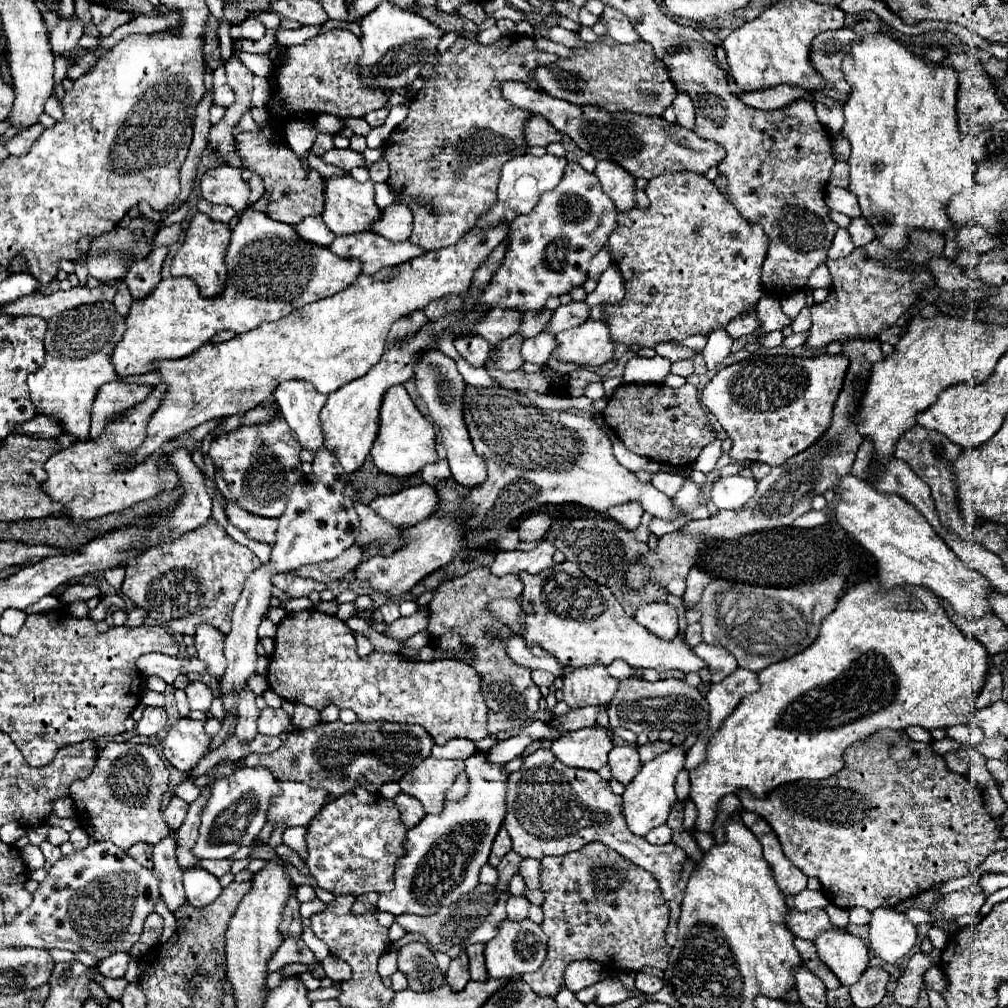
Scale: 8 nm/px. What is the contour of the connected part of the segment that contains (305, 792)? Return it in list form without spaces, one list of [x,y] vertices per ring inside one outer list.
[[[280,782],[282,794],[270,800],[268,822],[274,826],[308,826],[328,796],[326,790],[308,788],[302,782]]]

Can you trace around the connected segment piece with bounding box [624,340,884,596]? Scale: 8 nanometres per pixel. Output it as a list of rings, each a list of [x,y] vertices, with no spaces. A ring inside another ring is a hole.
[[[852,340],[846,346],[842,346],[842,354],[850,360],[850,366],[848,366],[840,396],[834,404],[832,424],[826,428],[826,432],[810,448],[792,456],[790,460],[786,460],[786,464],[774,466],[766,478],[758,480],[756,492],[760,492],[760,496],[754,496],[756,500],[750,500],[744,508],[720,510],[718,516],[712,516],[706,520],[690,520],[680,530],[660,536],[656,548],[650,548],[650,552],[646,556],[642,556],[642,560],[638,560],[638,564],[630,564],[630,568],[624,576],[624,584],[630,590],[638,592],[650,580],[654,580],[654,582],[662,584],[670,594],[682,596],[686,590],[686,576],[688,576],[690,568],[696,564],[702,546],[706,546],[712,540],[734,540],[734,538],[740,538],[744,534],[752,534],[758,530],[790,526],[798,516],[812,510],[814,496],[824,494],[826,490],[830,490],[836,484],[836,480],[842,474],[850,472],[858,446],[864,440],[862,434],[858,432],[858,406],[866,392],[872,366],[876,362],[884,360],[884,354],[880,350],[878,340]]]

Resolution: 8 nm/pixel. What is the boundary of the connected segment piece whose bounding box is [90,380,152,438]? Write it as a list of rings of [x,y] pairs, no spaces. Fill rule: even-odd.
[[[118,380],[104,384],[98,390],[94,400],[90,438],[98,438],[110,420],[120,418],[130,408],[144,402],[150,392],[152,392],[152,386],[146,386],[146,384],[126,384]]]

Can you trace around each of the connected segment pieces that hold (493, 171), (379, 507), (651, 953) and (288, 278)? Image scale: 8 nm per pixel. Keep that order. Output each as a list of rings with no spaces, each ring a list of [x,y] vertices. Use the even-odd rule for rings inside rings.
[[[520,34],[502,36],[500,42],[494,42],[490,46],[480,46],[460,38],[448,50],[430,54],[428,62],[420,70],[420,78],[426,86],[420,88],[414,96],[406,120],[392,130],[388,142],[384,144],[382,156],[390,166],[386,184],[390,184],[390,190],[394,192],[394,196],[398,196],[396,202],[404,202],[412,210],[414,222],[412,234],[408,238],[412,244],[418,244],[424,250],[436,250],[456,244],[458,238],[474,226],[474,220],[478,220],[478,216],[482,216],[482,212],[486,212],[486,208],[494,204],[502,164],[518,154],[524,154],[526,150],[524,122],[526,118],[530,118],[530,112],[520,110],[502,98],[500,82],[522,80],[532,88],[538,88],[532,82],[532,70],[540,64],[552,64],[554,60],[558,60],[558,56],[538,50],[530,36]],[[422,196],[426,196],[426,200],[434,200],[434,212],[426,212],[422,204],[414,204],[414,200],[422,200]]]
[[[428,484],[408,486],[390,496],[378,496],[370,502],[370,508],[382,516],[386,522],[404,530],[420,520],[428,518],[438,506],[436,490]]]
[[[590,842],[578,852],[570,852],[566,856],[544,856],[540,864],[540,890],[544,892],[544,920],[540,926],[548,936],[548,956],[542,968],[538,968],[538,972],[522,976],[522,980],[528,982],[534,988],[534,992],[542,996],[556,996],[558,990],[564,986],[566,966],[576,960],[598,962],[612,974],[630,970],[640,972],[644,966],[660,970],[668,966],[668,954],[672,948],[664,940],[664,930],[668,926],[670,910],[662,902],[658,882],[652,878],[650,872],[638,868],[624,856],[618,856],[612,848],[600,842]]]
[[[252,210],[242,214],[232,232],[226,264],[226,292],[218,298],[202,298],[190,278],[164,278],[146,298],[132,300],[124,320],[126,332],[112,354],[118,376],[152,372],[154,360],[184,358],[220,330],[242,334],[262,322],[276,322],[308,302],[344,290],[360,274],[358,260],[342,260],[328,248],[308,244],[296,236],[290,224],[274,222],[264,212]]]

